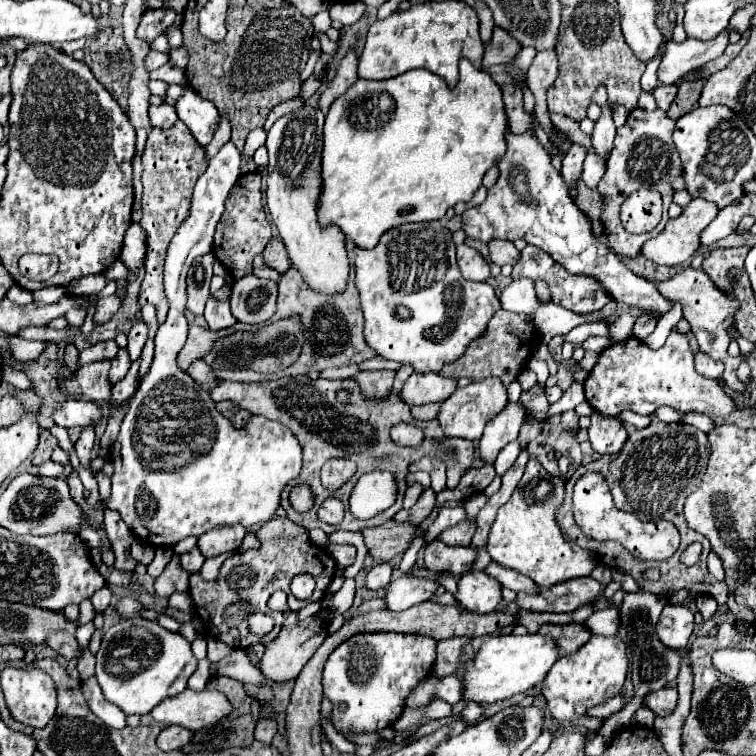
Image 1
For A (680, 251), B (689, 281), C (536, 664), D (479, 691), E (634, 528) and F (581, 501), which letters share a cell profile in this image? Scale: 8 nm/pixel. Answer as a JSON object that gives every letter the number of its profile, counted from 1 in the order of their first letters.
{"A":1,"B":2,"C":3,"D":3,"E":4,"F":4}

